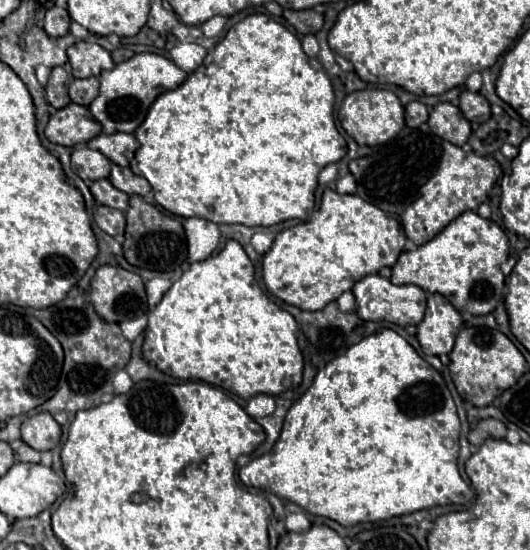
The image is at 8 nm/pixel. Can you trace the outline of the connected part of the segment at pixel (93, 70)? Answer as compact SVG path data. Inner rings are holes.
M76 42L68 48L68 58L72 64L74 78L88 78L100 76L102 70L114 68L110 52L98 44L90 42Z

